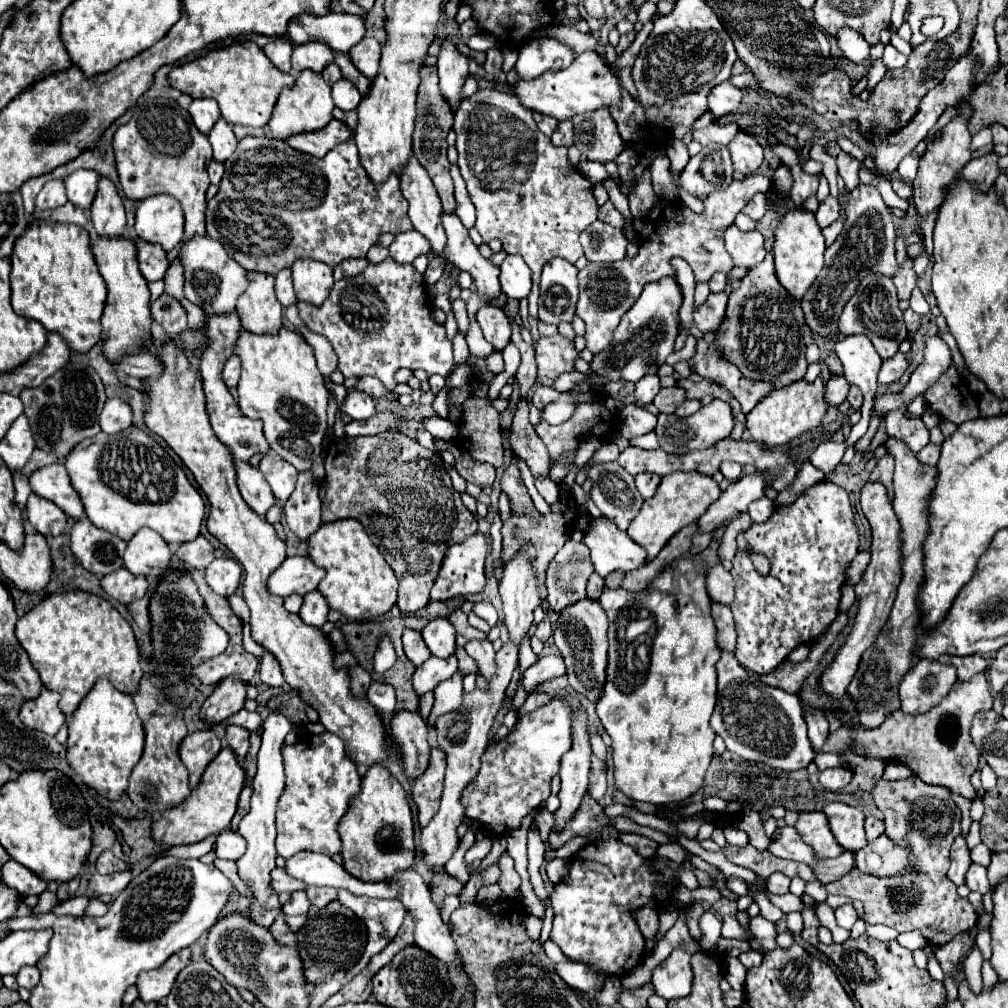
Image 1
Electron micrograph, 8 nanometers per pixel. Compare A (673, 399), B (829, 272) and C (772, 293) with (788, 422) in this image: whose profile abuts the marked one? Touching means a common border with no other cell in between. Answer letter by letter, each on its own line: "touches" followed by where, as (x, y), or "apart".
A: apart
B: apart
C: touches (789, 384)

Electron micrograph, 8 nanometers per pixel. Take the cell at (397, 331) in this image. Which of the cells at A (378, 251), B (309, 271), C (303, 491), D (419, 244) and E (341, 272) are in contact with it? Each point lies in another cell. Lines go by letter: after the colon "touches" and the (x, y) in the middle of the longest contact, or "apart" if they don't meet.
A: touches (380, 261)
B: touches (322, 301)
C: apart
D: touches (398, 261)
E: touches (354, 275)

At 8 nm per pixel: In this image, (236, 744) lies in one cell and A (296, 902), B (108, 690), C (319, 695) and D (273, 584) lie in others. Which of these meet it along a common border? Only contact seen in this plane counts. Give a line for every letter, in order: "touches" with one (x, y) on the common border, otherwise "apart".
A: apart
B: apart
C: apart
D: apart

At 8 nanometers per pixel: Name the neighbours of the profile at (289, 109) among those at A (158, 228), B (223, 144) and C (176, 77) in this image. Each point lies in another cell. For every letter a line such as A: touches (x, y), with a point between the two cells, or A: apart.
A: apart
B: apart
C: touches (277, 96)

